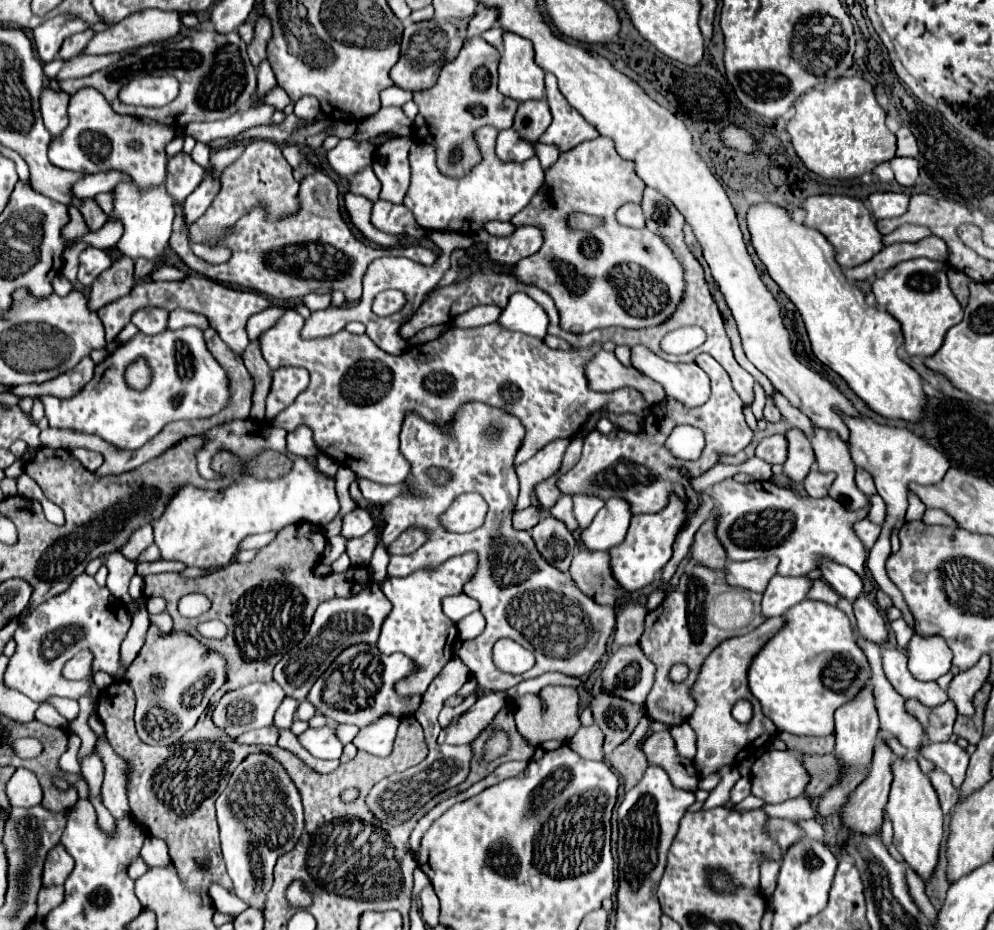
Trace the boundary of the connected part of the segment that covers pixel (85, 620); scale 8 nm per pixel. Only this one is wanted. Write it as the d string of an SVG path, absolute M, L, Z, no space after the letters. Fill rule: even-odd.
M80 574L66 592L40 604L36 610L24 614L14 632L16 654L10 658L4 672L8 688L22 692L34 702L46 698L80 698L88 694L88 680L68 680L62 676L64 664L76 656L76 652L88 648L94 652L94 672L106 672L112 678L122 680L128 666L120 660L120 644L132 626L128 608L110 594L106 586L98 586L94 576Z

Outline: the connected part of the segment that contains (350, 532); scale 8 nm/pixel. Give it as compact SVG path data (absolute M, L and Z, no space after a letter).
M356 508L342 518L342 532L340 534L346 538L358 538L358 536L364 536L372 528L372 524L374 522L372 522L370 514L362 508Z

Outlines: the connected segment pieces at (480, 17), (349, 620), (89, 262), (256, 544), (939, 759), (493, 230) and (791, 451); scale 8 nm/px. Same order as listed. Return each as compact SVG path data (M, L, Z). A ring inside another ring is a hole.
M484 6L480 12L476 12L476 16L470 20L468 24L468 38L474 38L474 36L480 36L484 30L492 28L496 22L498 22L498 12L496 8L488 8Z
M368 584L362 592L350 598L332 598L318 606L314 620L304 636L304 640L288 652L274 668L274 680L284 688L286 696L304 700L312 684L320 678L320 674L334 662L334 658L348 646L366 642L376 644L380 636L380 624L384 624L384 616L392 612L392 606L388 604L388 598L380 590L378 584Z
M98 248L82 250L82 254L80 254L80 270L78 270L80 284L90 286L110 264L112 264L112 260L108 258L108 254L104 250L98 250Z
M266 532L266 534L254 534L254 536L248 536L242 544L240 544L240 550L250 550L250 548L262 548L262 546L268 546L274 538L276 538L278 532Z
M954 742L924 744L922 756L928 758L928 760L932 760L942 772L950 774L952 782L956 784L956 788L960 788L960 784L964 782L964 776L966 776L968 760L970 760L970 754L966 750L962 750Z
M488 222L484 228L492 236L508 236L508 234L512 234L516 230L516 226L512 222Z
M798 428L788 430L786 438L788 438L788 460L784 462L784 474L796 482L802 482L808 476L812 464L816 462L810 440Z

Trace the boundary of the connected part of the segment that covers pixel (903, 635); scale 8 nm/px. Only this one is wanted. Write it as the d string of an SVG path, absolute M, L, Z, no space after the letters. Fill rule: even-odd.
M900 618L900 620L896 620L896 622L892 622L890 626L892 626L892 630L894 630L894 636L896 636L898 646L900 646L902 650L906 650L906 648L908 648L908 644L910 644L910 638L914 636L912 628L910 628L902 618Z

